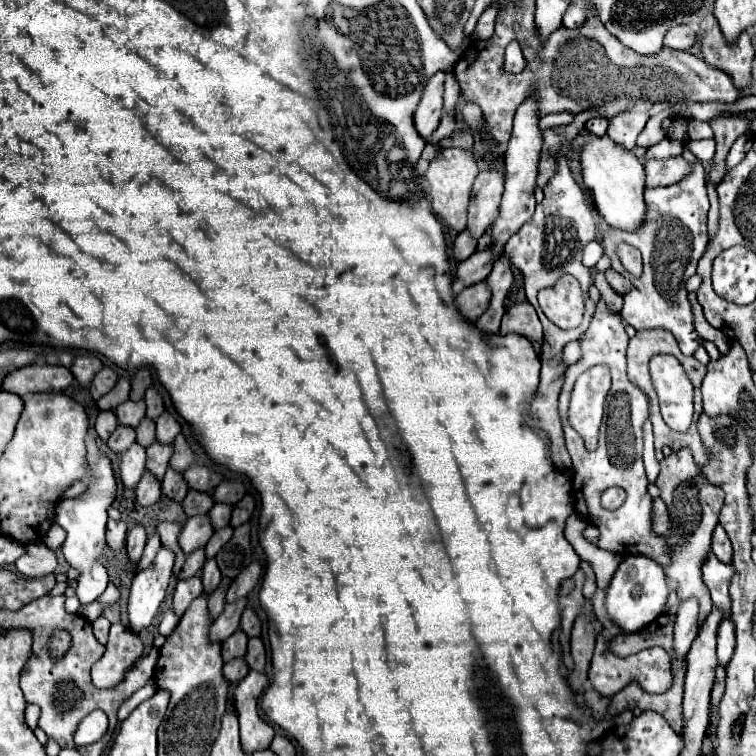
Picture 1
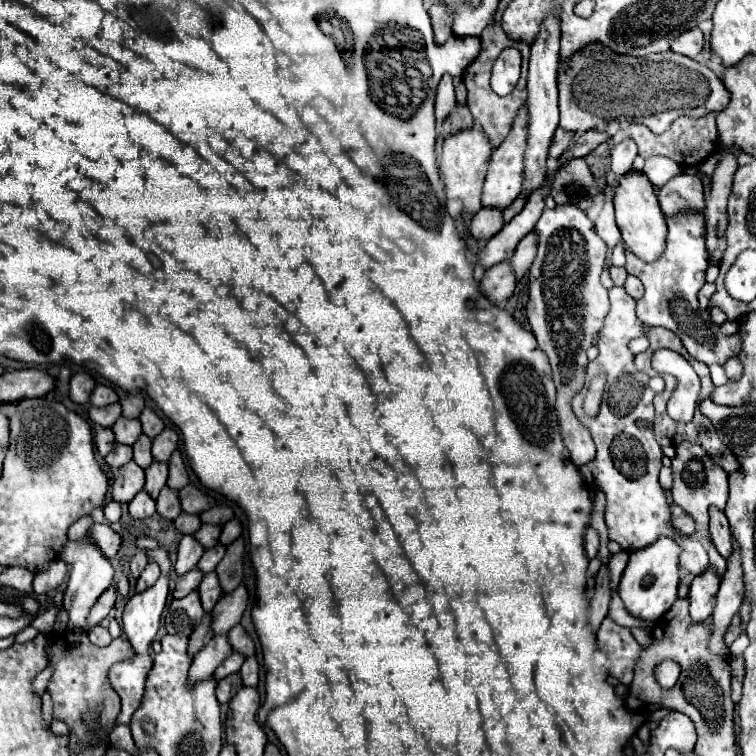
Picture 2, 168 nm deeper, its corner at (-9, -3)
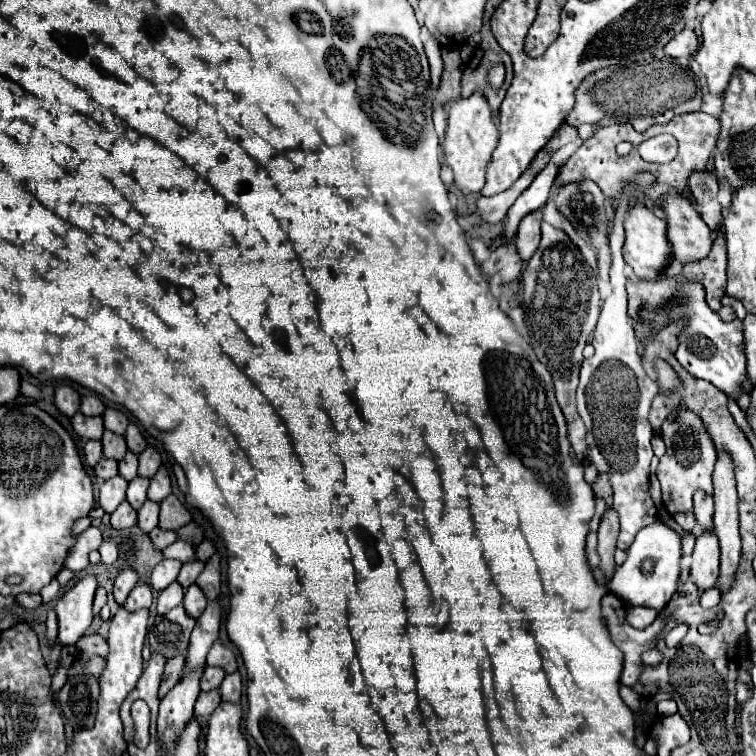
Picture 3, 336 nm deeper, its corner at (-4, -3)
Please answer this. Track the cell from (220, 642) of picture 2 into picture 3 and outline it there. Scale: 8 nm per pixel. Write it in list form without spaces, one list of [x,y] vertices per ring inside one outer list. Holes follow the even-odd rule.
[[[197,668],[195,672],[179,680],[163,696],[159,706],[159,718],[157,718],[159,736],[163,736],[163,740],[175,740],[175,736],[179,736],[179,728],[187,724],[187,720],[191,720],[195,700],[201,692],[199,688],[201,674],[203,674],[203,668]]]

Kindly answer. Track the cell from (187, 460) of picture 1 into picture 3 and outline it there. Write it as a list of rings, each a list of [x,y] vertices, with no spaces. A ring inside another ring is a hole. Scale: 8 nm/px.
[[[161,466],[157,470],[157,474],[151,478],[151,486],[149,486],[147,498],[155,500],[155,502],[161,502],[161,500],[165,500],[171,494],[171,490],[173,490],[173,486],[171,486],[169,470],[165,466]]]

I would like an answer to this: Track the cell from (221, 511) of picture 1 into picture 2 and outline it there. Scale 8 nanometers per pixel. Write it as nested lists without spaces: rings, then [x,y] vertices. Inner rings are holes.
[[[204,524],[200,526],[200,530],[194,534],[194,538],[208,550],[214,548],[218,544],[220,538],[220,526],[212,526],[212,524]]]

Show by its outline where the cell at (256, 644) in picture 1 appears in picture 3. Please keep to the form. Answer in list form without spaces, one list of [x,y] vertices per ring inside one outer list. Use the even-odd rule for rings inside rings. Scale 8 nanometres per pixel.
[[[233,672],[233,674],[227,674],[223,684],[219,686],[219,692],[221,692],[221,698],[227,700],[227,702],[239,702],[241,698],[241,674],[239,672]]]

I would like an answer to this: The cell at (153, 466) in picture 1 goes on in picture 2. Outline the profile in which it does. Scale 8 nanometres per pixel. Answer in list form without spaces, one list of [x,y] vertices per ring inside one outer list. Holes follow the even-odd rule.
[[[152,462],[150,468],[146,470],[146,484],[144,484],[144,490],[156,500],[158,492],[164,488],[166,480],[168,480],[168,464]]]

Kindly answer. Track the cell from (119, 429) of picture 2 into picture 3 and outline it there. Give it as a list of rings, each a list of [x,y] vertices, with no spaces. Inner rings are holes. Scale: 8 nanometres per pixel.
[[[105,430],[101,442],[103,442],[103,454],[105,454],[107,458],[123,460],[123,456],[125,456],[125,452],[127,452],[125,436],[119,436],[119,434],[115,434],[115,432]]]

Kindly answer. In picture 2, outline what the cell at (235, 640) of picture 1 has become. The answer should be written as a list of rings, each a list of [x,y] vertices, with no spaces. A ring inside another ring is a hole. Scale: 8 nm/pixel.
[[[232,652],[232,654],[216,668],[214,680],[222,680],[222,678],[226,678],[226,676],[230,676],[230,674],[236,674],[236,672],[240,670],[242,662],[244,662],[244,656],[238,654],[238,652]]]

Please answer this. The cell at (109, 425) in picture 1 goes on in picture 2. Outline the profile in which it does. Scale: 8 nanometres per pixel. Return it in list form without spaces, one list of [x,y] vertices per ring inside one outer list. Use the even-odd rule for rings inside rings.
[[[96,428],[96,434],[94,434],[94,442],[96,442],[96,448],[98,448],[98,454],[104,458],[116,444],[114,440],[114,434],[110,428]]]

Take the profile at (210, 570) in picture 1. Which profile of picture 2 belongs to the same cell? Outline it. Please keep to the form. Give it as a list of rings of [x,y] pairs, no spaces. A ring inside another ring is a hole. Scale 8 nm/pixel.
[[[210,572],[202,578],[200,586],[198,586],[198,594],[200,594],[200,602],[202,602],[202,608],[204,612],[210,612],[214,608],[214,604],[218,602],[222,590],[220,590],[220,584],[218,584],[218,576],[216,572]]]

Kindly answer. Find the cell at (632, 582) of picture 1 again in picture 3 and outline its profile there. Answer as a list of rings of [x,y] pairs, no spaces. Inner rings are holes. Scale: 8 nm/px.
[[[665,510],[659,512],[659,522],[643,528],[631,548],[627,550],[627,560],[617,568],[613,576],[613,594],[623,598],[631,606],[645,606],[661,612],[677,590],[679,580],[679,560],[681,560],[681,540],[675,530],[671,530],[663,518]]]

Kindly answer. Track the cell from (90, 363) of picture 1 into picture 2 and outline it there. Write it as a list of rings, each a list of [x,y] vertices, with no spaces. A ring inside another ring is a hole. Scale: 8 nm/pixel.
[[[78,372],[72,376],[72,380],[70,380],[70,400],[72,402],[86,404],[92,390],[94,390],[94,380],[88,374]]]

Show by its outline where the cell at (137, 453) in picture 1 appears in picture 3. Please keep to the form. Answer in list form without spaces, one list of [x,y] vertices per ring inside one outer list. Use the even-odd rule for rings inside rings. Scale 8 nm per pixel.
[[[121,474],[103,482],[103,486],[99,490],[99,504],[107,514],[115,512],[115,508],[125,500],[127,484],[129,484],[129,480],[125,480]]]

